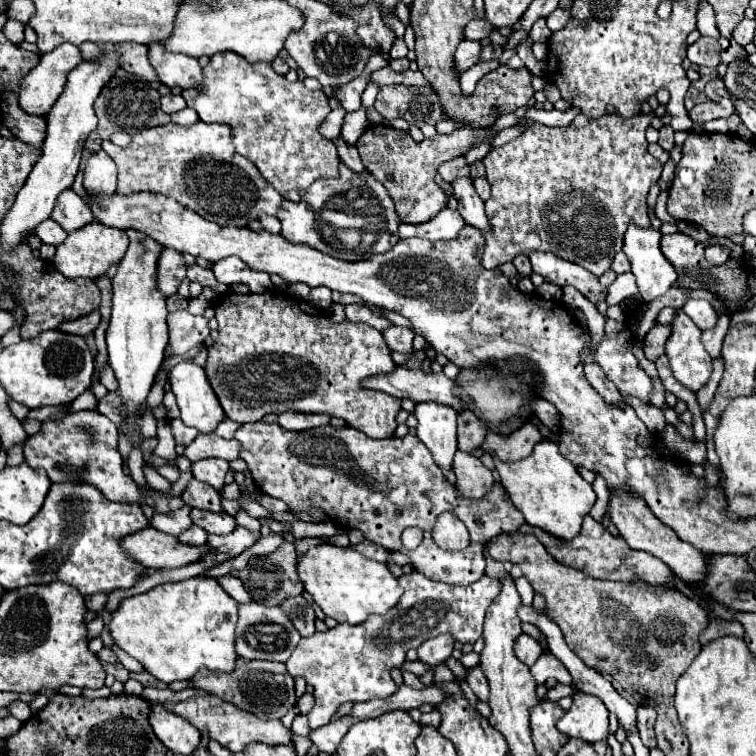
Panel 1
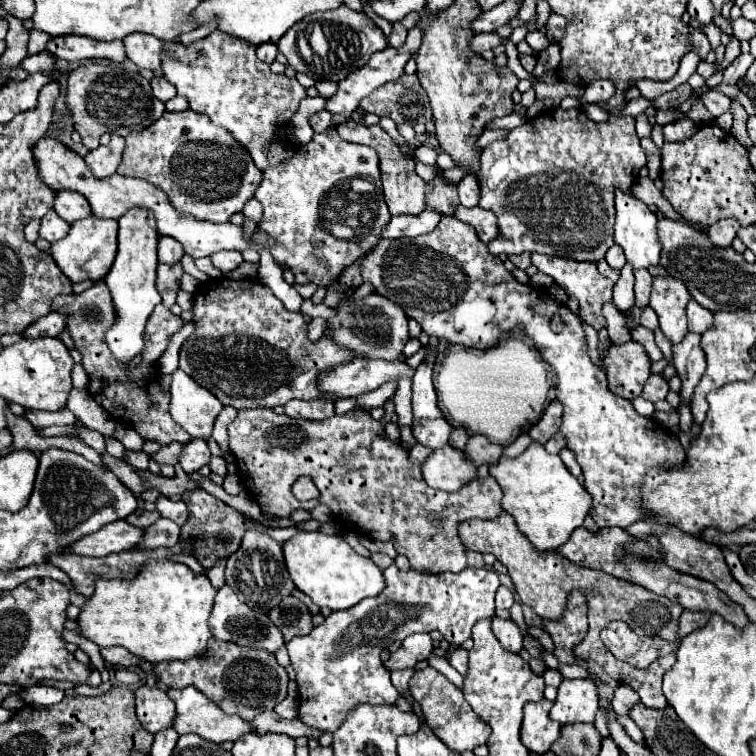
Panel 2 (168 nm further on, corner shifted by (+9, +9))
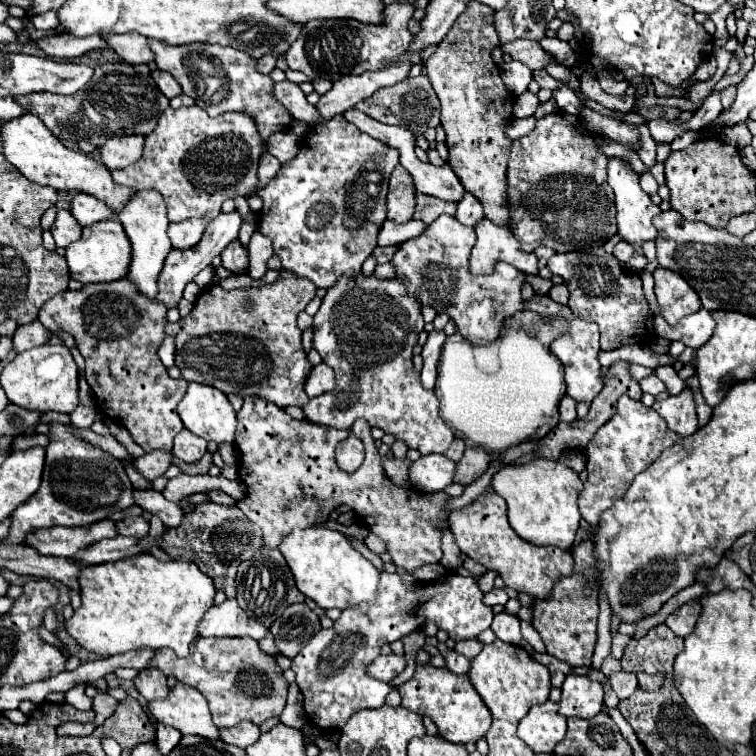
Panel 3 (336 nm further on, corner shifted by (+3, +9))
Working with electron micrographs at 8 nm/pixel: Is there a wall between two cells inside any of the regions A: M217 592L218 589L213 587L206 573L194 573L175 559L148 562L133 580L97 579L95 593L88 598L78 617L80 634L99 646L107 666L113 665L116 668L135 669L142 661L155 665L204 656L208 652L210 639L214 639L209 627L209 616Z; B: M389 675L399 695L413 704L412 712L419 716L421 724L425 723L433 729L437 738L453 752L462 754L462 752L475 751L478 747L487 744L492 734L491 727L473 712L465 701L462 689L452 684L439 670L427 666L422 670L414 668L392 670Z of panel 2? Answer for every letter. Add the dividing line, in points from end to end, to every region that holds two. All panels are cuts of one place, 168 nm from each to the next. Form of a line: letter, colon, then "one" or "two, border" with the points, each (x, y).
A: two, border (100, 649), (110, 646), (121, 646), (142, 660)
B: two, border (416, 670), (408, 680), (407, 691), (420, 705), (425, 722)

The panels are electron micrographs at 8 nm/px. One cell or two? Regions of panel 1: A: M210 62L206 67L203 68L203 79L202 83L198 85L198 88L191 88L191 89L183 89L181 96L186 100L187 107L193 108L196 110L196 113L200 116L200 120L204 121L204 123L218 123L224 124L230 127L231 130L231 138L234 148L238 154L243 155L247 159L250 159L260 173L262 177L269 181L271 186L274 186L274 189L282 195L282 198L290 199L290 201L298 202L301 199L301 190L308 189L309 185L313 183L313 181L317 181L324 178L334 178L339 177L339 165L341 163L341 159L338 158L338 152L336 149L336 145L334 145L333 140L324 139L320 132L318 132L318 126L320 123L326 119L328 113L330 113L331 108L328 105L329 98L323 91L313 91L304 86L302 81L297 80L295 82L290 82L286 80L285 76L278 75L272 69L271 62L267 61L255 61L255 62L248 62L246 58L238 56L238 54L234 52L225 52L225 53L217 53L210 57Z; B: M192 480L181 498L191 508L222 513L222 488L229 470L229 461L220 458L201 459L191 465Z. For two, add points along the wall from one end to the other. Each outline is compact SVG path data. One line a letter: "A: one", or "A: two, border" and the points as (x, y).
A: one
B: two, border (194, 478), (206, 482), (220, 492)

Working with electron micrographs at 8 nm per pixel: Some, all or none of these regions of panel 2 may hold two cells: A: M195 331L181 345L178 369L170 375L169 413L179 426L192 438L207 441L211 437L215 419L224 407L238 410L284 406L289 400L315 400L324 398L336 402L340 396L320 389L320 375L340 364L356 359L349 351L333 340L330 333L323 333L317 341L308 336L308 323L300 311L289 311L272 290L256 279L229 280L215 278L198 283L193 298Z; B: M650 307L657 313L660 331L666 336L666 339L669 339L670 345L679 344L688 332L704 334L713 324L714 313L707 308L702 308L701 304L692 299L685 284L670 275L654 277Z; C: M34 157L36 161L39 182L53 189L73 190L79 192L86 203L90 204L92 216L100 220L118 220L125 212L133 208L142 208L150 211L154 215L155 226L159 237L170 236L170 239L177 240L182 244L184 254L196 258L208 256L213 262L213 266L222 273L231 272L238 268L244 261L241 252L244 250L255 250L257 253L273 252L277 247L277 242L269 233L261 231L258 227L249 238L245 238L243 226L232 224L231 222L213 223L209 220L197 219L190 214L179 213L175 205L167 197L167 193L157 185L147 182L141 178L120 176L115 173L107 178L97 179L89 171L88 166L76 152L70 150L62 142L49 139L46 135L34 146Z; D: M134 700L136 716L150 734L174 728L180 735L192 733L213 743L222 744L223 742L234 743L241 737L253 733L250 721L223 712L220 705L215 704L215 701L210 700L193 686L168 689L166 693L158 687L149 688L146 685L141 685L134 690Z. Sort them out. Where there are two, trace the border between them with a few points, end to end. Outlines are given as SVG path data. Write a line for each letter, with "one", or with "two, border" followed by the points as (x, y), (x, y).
A: two, border (178, 369), (180, 368), (188, 373), (200, 385), (208, 389), (223, 407)
B: two, border (691, 298), (685, 307), (688, 331)
C: two, border (240, 252), (233, 249), (218, 250), (209, 256)
D: two, border (165, 693), (176, 709), (173, 727)

